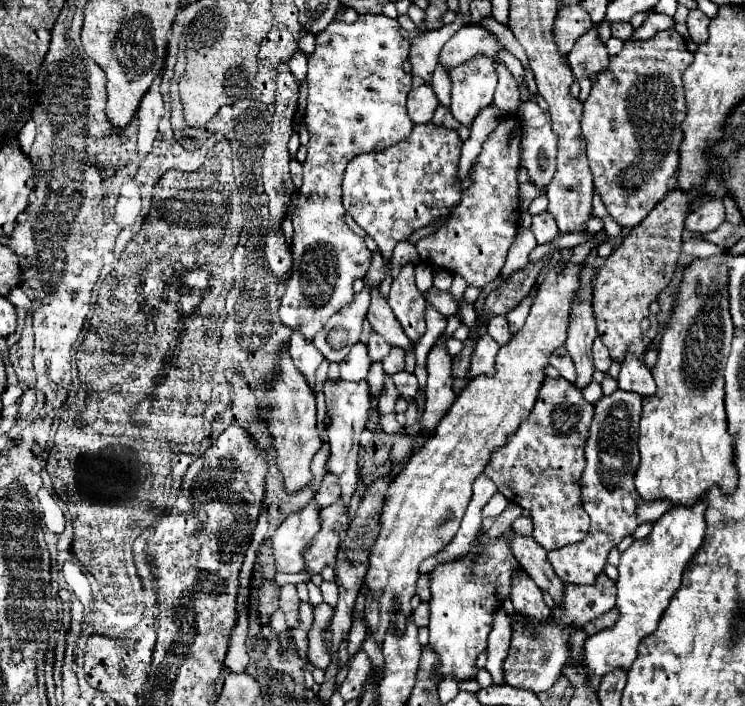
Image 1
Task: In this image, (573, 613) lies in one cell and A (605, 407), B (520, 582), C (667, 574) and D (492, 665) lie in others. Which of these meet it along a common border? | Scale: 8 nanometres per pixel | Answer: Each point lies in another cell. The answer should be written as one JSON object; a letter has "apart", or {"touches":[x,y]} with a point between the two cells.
{"A":{"touches":[585,584]},"B":{"touches":[523,616]},"C":{"touches":[615,595]},"D":{"touches":[507,653]}}

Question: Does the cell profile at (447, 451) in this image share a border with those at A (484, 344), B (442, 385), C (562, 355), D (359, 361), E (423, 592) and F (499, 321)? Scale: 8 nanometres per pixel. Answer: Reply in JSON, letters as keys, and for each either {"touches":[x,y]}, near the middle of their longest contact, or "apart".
{"A":{"touches":[494,368]},"B":{"touches":[444,414]},"C":{"touches":[553,352]},"D":"apart","E":{"touches":[415,584]},"F":{"touches":[508,341]}}

